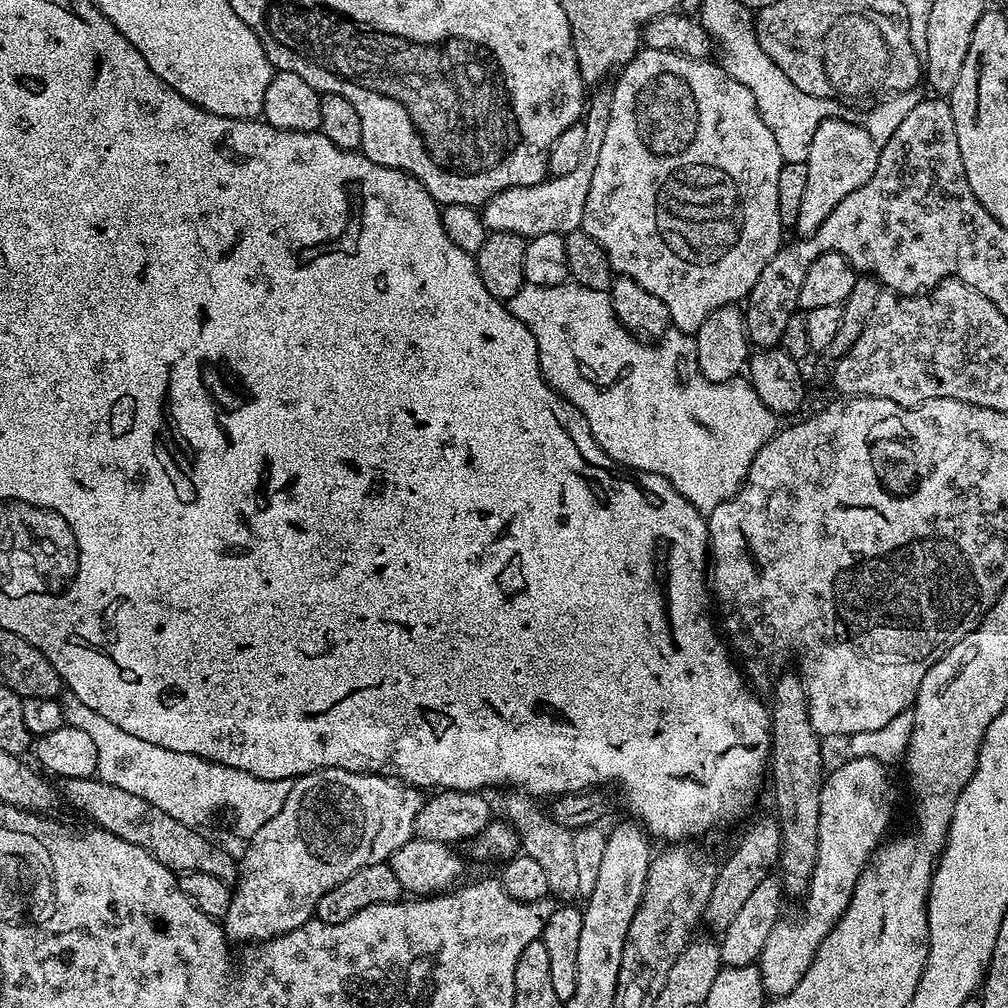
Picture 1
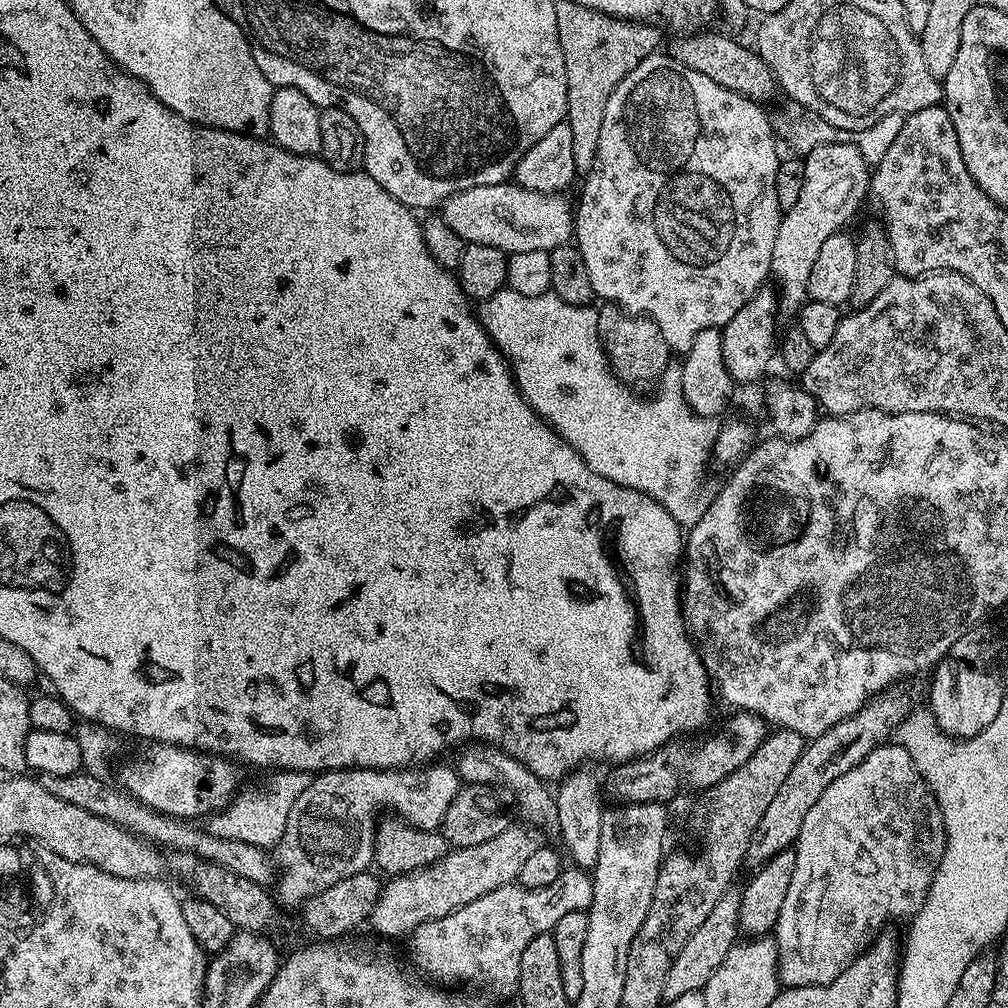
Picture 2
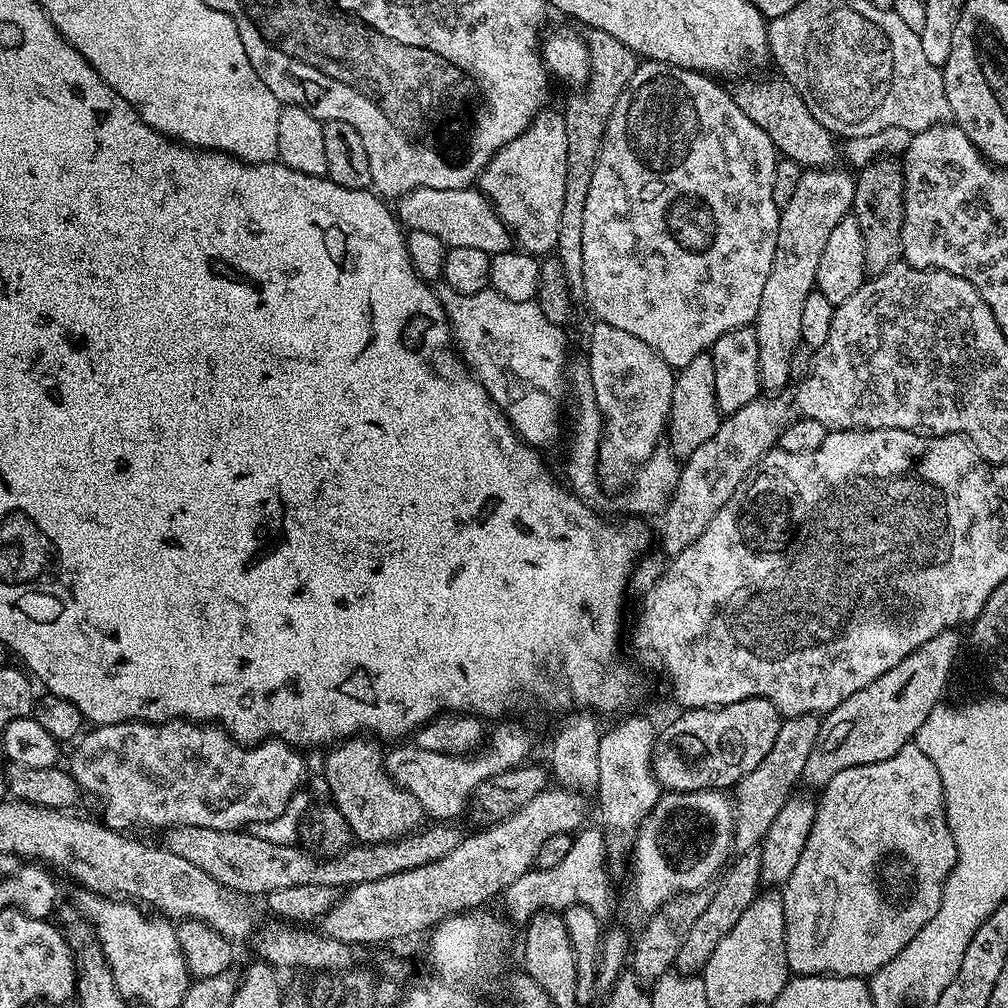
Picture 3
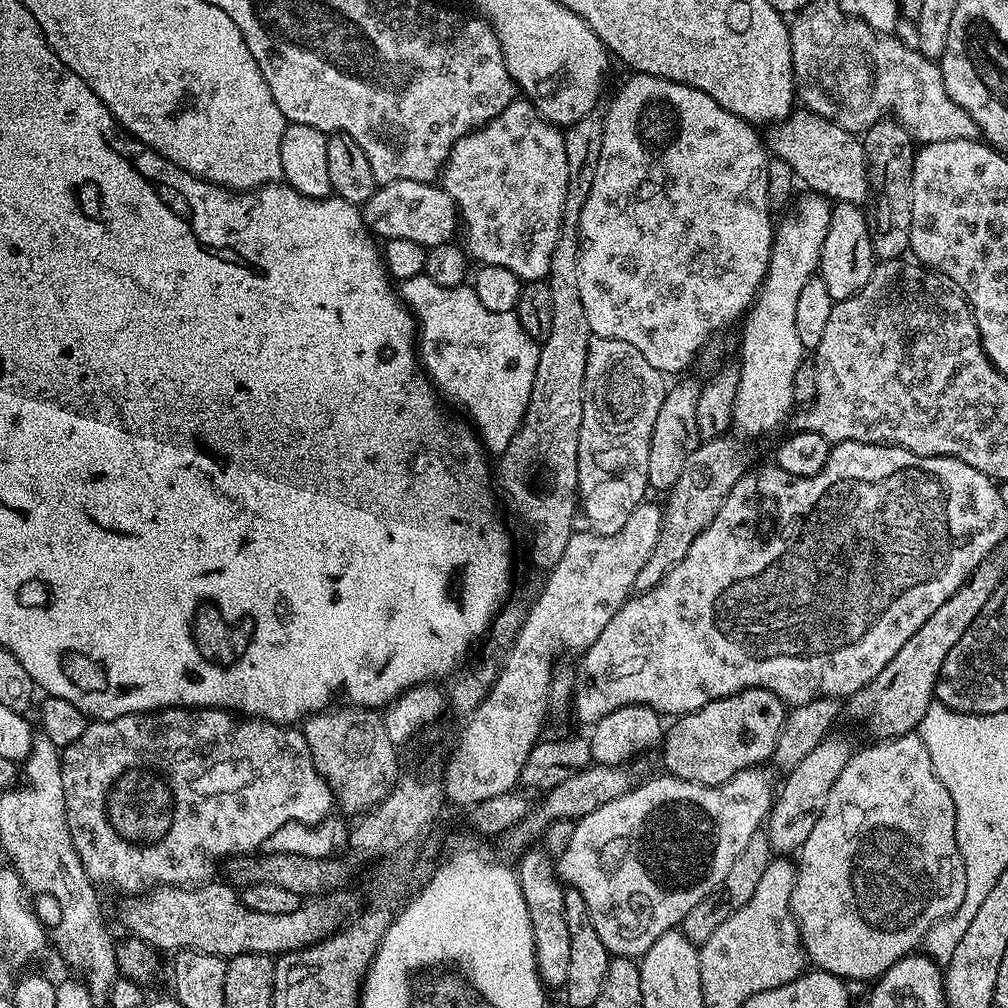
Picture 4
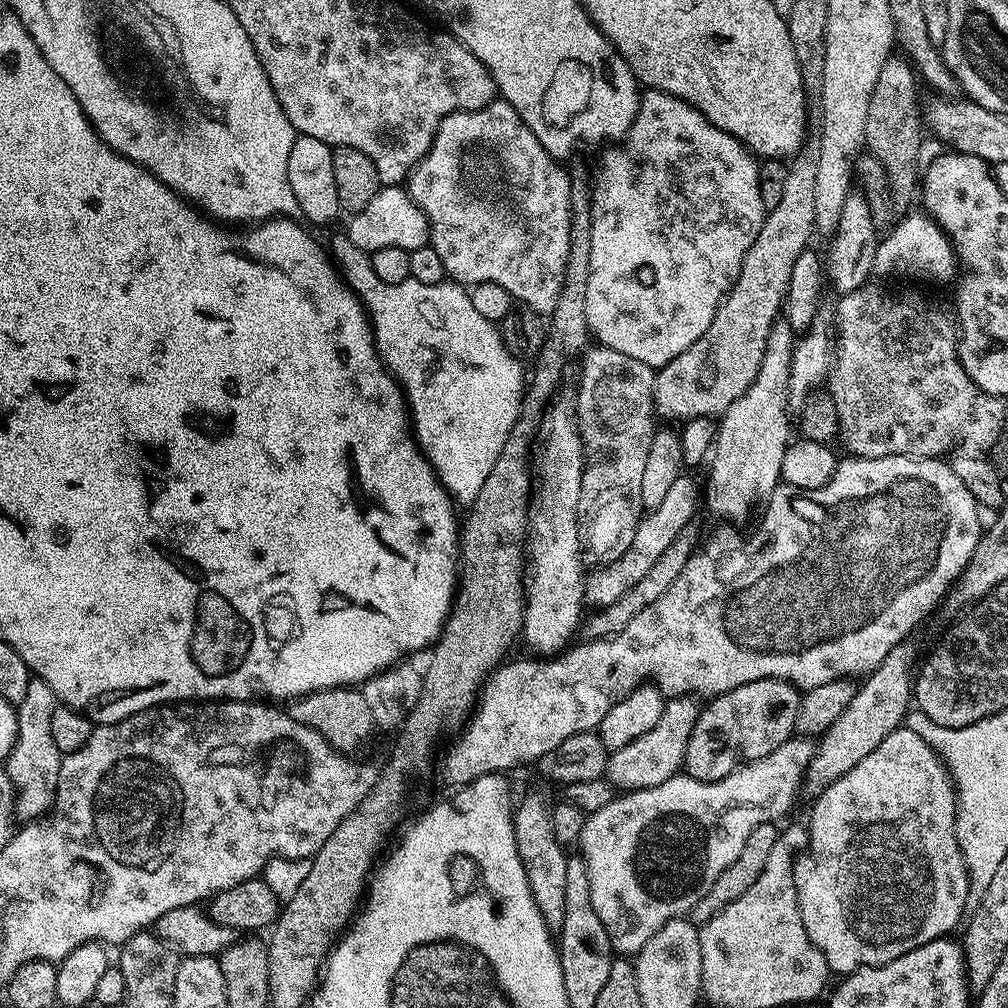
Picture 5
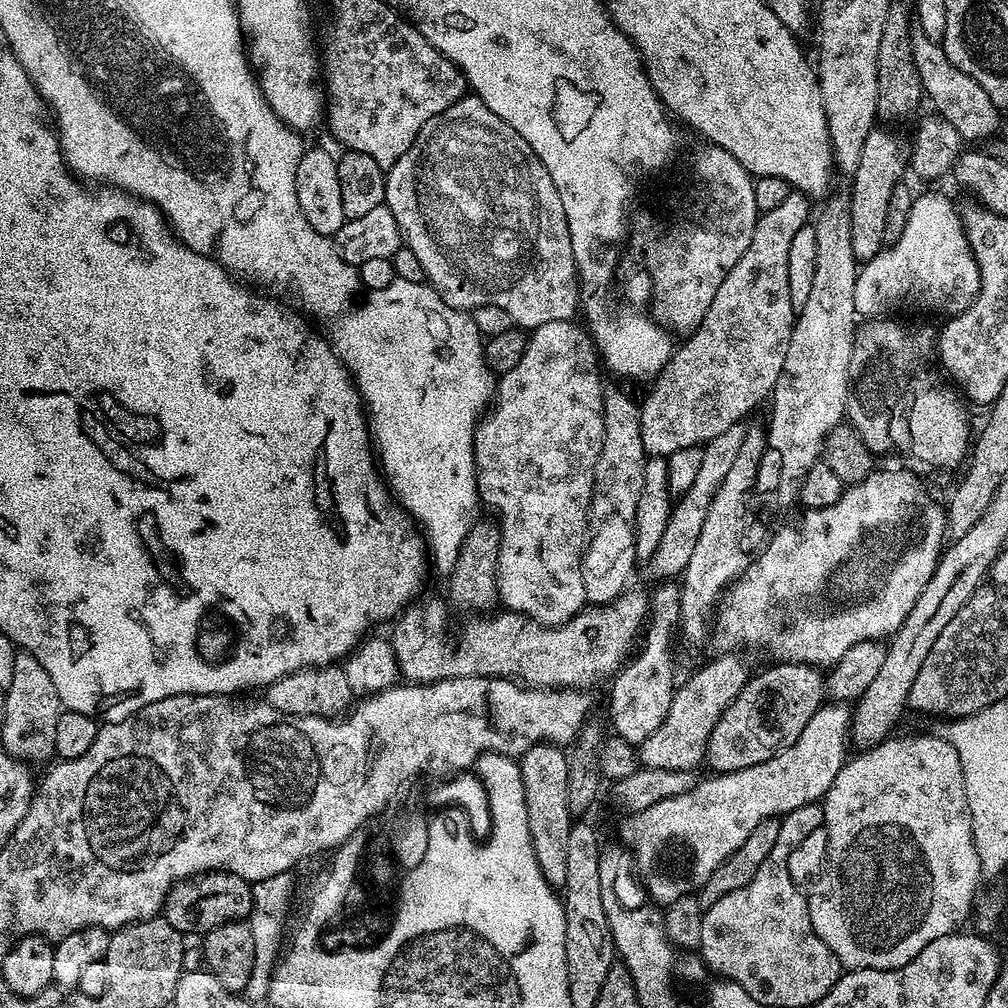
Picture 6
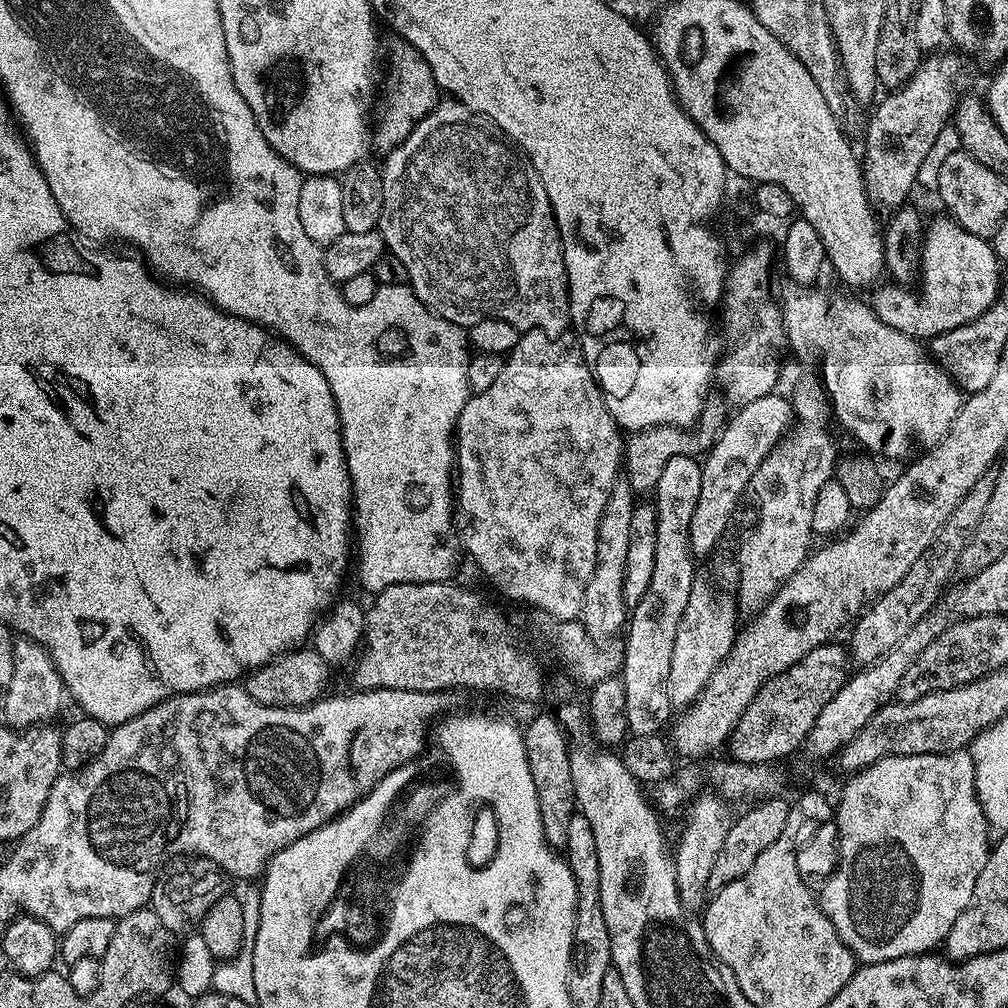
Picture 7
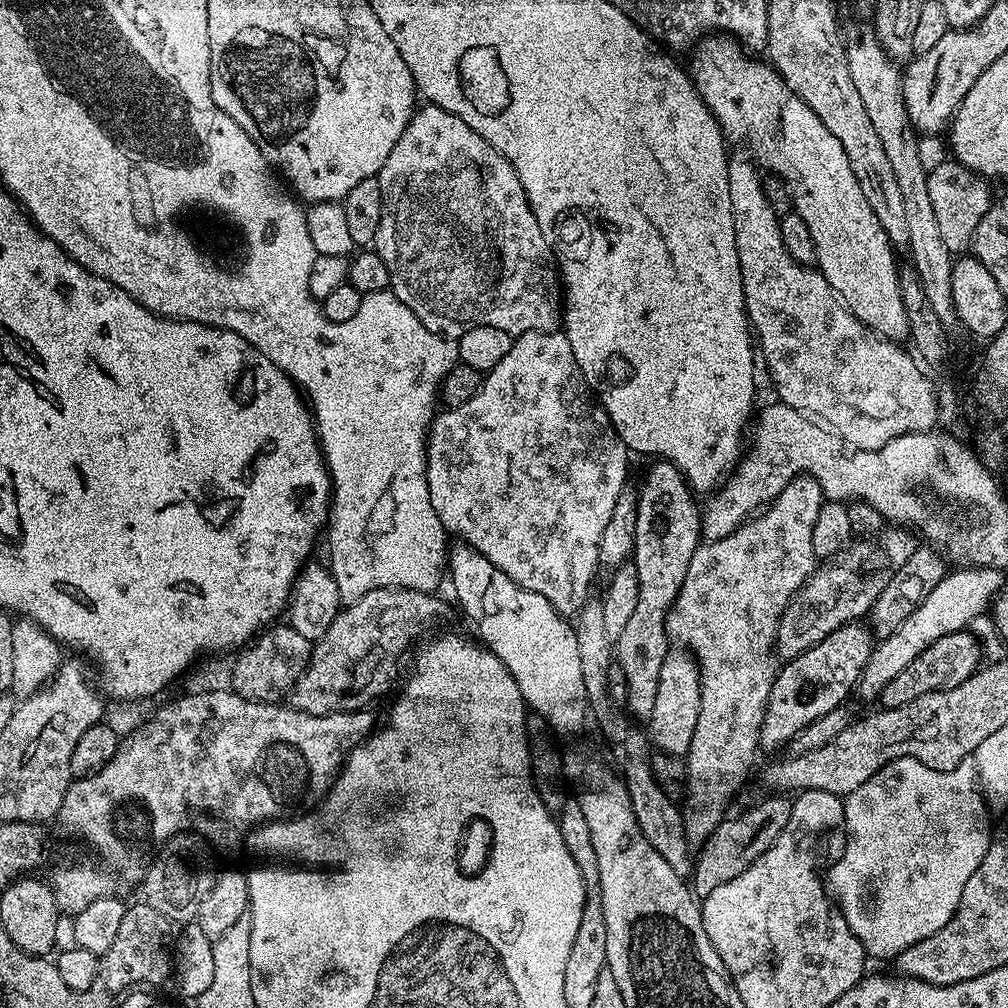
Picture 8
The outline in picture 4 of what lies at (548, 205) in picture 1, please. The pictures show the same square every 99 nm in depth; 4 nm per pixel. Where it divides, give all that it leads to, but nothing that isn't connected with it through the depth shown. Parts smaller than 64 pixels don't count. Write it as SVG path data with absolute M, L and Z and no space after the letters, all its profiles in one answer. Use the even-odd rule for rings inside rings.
M395 180L377 187L373 196L362 205L364 222L373 237L393 240L394 238L410 238L410 242L423 244L425 248L433 248L439 244L449 243L458 229L458 213L456 203L445 192L443 187L429 182L410 182Z

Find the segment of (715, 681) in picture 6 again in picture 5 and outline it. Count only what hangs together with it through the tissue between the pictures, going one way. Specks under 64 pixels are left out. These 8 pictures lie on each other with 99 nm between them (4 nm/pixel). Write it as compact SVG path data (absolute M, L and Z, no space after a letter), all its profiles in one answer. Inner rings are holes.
M673 696L662 710L662 718L654 722L654 730L626 742L626 746L615 749L608 758L606 779L616 790L653 788L674 778L684 767L686 746L690 734L700 717L701 705L692 696Z

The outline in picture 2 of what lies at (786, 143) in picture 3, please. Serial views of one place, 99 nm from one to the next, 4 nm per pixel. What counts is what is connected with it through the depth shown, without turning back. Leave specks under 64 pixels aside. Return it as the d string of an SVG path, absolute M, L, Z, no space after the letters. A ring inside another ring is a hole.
M696 30L692 36L680 36L669 48L667 55L673 56L682 66L690 66L690 70L698 70L698 74L706 74L706 78L714 78L718 86L726 86L728 90L734 90L746 98L757 102L765 102L772 95L777 95L778 85L776 75L766 66L766 62L760 57L760 53L723 36L720 32L704 32L708 30Z

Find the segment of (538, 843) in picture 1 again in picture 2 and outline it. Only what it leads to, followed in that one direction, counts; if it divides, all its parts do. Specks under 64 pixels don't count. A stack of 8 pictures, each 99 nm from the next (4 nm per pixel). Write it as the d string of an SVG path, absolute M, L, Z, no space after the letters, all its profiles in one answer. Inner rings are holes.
M469 742L459 749L460 757L454 761L456 775L464 784L487 784L497 786L504 784L506 791L512 795L516 808L520 811L521 821L529 825L544 824L553 819L556 814L556 797L553 789L540 777L535 776L518 758L506 754L491 742Z

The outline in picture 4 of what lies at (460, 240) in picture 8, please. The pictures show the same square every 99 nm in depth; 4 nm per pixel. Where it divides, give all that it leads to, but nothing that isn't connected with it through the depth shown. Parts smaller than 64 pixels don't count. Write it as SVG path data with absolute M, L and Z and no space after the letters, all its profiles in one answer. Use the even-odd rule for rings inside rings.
M524 98L513 99L511 104L502 110L490 123L484 124L475 132L464 136L448 155L448 161L442 169L442 187L450 194L450 198L456 203L458 220L461 225L468 227L468 244L466 252L477 265L489 264L490 266L506 266L519 278L521 282L544 280L550 270L550 258L554 254L554 246L558 246L558 234L564 221L564 203L566 202L566 146L564 145L564 132L557 125L545 120L536 110L536 105Z

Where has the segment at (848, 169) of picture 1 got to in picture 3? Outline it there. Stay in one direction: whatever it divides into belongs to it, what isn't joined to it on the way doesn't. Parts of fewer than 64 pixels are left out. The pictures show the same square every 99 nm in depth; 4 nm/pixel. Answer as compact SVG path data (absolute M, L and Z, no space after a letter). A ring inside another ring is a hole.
M836 167L801 171L794 195L780 208L774 266L770 266L770 278L766 278L762 302L758 302L758 314L754 321L760 383L768 390L789 387L792 380L790 358L794 358L794 350L800 344L802 307L816 286L818 258L822 258L830 230L834 230L834 226L838 226L838 222L842 222L842 218L852 211L856 181L851 171L843 172Z

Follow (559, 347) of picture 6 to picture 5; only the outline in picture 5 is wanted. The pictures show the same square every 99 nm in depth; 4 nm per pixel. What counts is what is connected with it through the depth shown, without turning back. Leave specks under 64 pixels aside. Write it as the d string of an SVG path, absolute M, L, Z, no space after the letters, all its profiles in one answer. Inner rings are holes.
M571 399L559 400L547 409L542 420L544 441L540 444L539 470L536 470L538 483L530 498L530 527L526 541L522 640L536 651L533 653L544 658L563 653L566 646L573 643L572 635L578 632L582 624L580 611L586 608L586 567L580 561L582 545L578 522L578 494L582 492L582 474L586 463L584 440L580 436L575 403Z

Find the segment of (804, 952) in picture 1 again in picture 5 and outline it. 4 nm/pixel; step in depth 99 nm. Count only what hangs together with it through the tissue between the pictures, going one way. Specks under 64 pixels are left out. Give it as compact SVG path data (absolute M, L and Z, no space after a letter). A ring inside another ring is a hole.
M907 726L895 728L886 738L882 738L878 750L866 754L854 770L846 770L838 782L825 788L824 793L815 797L812 808L812 821L807 821L808 846L807 851L812 852L812 872L808 877L803 877L799 885L800 913L802 914L802 926L806 926L806 934L818 950L826 958L829 969L833 973L847 974L857 972L860 968L873 968L879 964L890 962L894 958L902 958L902 954L910 954L918 946L922 946L931 940L939 940L947 937L948 932L956 923L963 921L966 916L968 902L968 871L966 862L962 858L962 850L958 846L956 837L956 786L952 783L952 776L944 761L940 759L940 753L932 748L914 730Z

